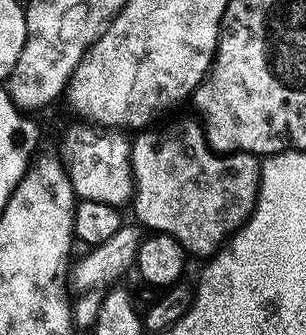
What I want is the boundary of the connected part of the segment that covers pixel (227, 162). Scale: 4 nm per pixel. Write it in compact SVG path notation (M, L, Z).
M199 118L172 119L161 127L149 126L135 132L132 145L132 197L130 208L136 214L135 222L152 233L174 237L184 246L189 256L211 257L224 246L232 232L243 227L256 204L260 188L261 160L245 151L222 155L208 146L204 124Z

